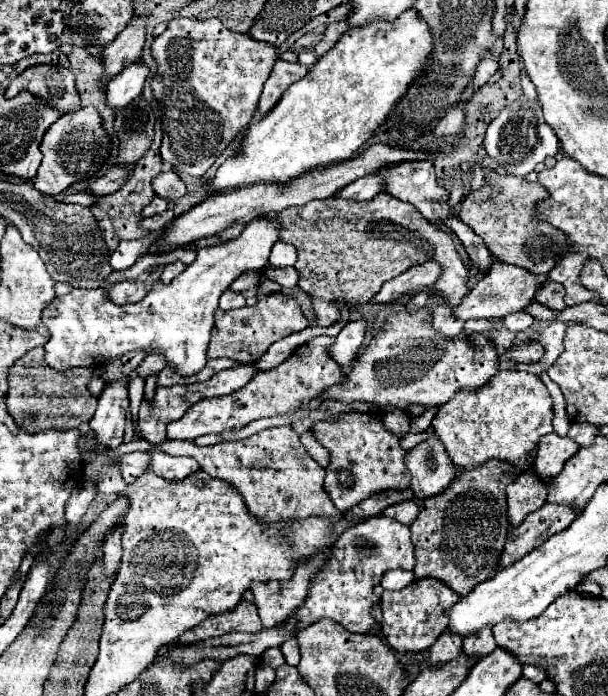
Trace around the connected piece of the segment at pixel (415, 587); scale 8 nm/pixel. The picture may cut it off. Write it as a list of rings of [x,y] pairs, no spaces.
[[[431,578],[423,580],[413,580],[407,588],[391,592],[385,590],[381,596],[381,608],[383,608],[383,634],[387,642],[397,650],[397,652],[407,652],[407,654],[417,654],[421,650],[427,650],[435,644],[439,634],[445,630],[445,612],[459,600],[459,596],[449,590],[447,584]]]

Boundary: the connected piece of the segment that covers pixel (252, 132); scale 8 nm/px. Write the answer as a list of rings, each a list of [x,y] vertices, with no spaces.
[[[413,10],[397,20],[377,20],[365,28],[345,30],[339,42],[309,68],[305,78],[291,84],[263,120],[247,126],[241,152],[219,166],[211,186],[225,194],[251,184],[287,184],[307,170],[349,160],[385,124],[409,84],[429,68],[431,52],[429,24]]]

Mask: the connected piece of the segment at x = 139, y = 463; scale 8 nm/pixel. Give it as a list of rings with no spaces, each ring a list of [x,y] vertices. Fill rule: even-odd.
[[[131,452],[125,456],[119,456],[119,468],[121,468],[121,476],[127,484],[131,484],[143,470],[149,468],[149,454],[147,452]]]

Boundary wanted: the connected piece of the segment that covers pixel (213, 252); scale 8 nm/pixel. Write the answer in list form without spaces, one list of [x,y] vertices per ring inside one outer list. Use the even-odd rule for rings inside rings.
[[[259,216],[251,220],[245,230],[229,242],[201,248],[197,252],[197,258],[193,264],[185,268],[181,276],[177,276],[169,286],[165,286],[161,280],[157,280],[151,288],[151,292],[137,304],[129,306],[117,306],[109,300],[107,292],[103,290],[71,290],[65,296],[57,296],[49,308],[43,312],[43,322],[51,332],[49,342],[45,344],[45,362],[55,370],[69,370],[75,366],[91,366],[91,368],[107,363],[121,354],[127,354],[129,350],[145,350],[147,354],[159,352],[167,358],[169,366],[175,366],[183,376],[199,372],[207,362],[207,346],[211,338],[213,328],[213,314],[219,306],[221,294],[229,288],[229,284],[239,278],[245,272],[257,272],[261,270],[269,260],[271,246],[281,238],[279,224],[269,220],[267,216]],[[104,355],[109,355],[108,360]]]

